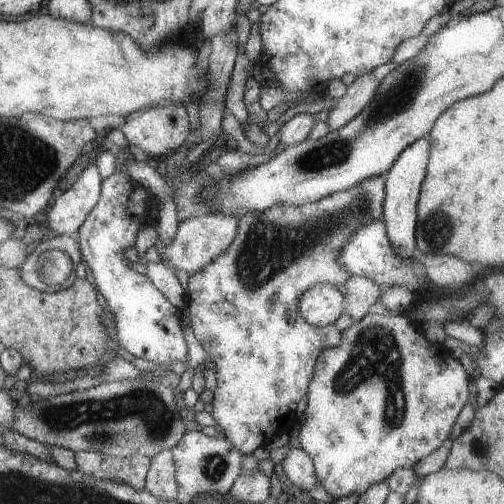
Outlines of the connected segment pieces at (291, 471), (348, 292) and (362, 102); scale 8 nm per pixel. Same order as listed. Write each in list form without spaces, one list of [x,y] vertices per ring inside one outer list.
[[[290,447],[279,463],[283,476],[293,485],[307,491],[317,485],[311,458],[303,450]]]
[[[350,276],[343,284],[345,293],[343,294],[344,312],[352,321],[359,321],[365,314],[369,313],[369,308],[377,302],[383,288],[361,276]]]
[[[365,72],[355,77],[353,83],[345,90],[345,94],[335,100],[335,103],[329,109],[326,120],[329,131],[341,128],[353,116],[357,116],[367,106],[367,102],[371,100],[373,92],[377,92],[375,88],[377,88],[379,82],[381,80],[375,80],[371,72]]]

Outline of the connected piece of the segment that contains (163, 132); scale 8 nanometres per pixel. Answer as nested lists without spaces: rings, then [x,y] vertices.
[[[165,104],[140,110],[125,117],[125,122],[121,126],[121,133],[128,144],[133,144],[140,148],[143,153],[153,158],[153,161],[163,159],[167,155],[173,154],[175,148],[183,142],[189,131],[189,118],[184,104]]]

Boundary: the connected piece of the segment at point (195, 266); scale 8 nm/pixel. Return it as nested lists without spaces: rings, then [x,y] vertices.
[[[206,213],[200,216],[189,216],[185,220],[179,221],[171,242],[163,244],[161,248],[162,254],[159,257],[159,262],[165,268],[171,268],[171,272],[183,270],[185,274],[193,274],[197,270],[201,270],[229,246],[235,237],[238,220],[239,218],[236,216]]]

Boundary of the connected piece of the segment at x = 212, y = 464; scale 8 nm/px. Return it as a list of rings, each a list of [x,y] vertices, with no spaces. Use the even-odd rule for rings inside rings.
[[[187,431],[184,436],[171,448],[174,480],[183,488],[187,496],[195,494],[226,494],[233,485],[235,478],[242,472],[241,454],[223,438],[204,436],[200,431]]]

